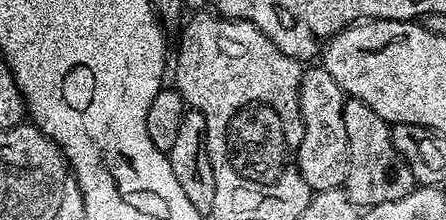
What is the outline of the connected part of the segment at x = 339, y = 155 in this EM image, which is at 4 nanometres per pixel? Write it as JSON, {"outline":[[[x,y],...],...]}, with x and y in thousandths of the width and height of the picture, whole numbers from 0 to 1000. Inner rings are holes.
{"outline":[[[724,305],[688,309],[677,336],[675,395],[670,405],[668,514],[677,532],[677,614],[673,650],[664,659],[659,705],[661,745],[675,786],[675,805],[702,873],[765,855],[776,827],[783,768],[783,659],[778,650],[778,595],[771,591],[769,468],[776,432],[756,368]]]}

